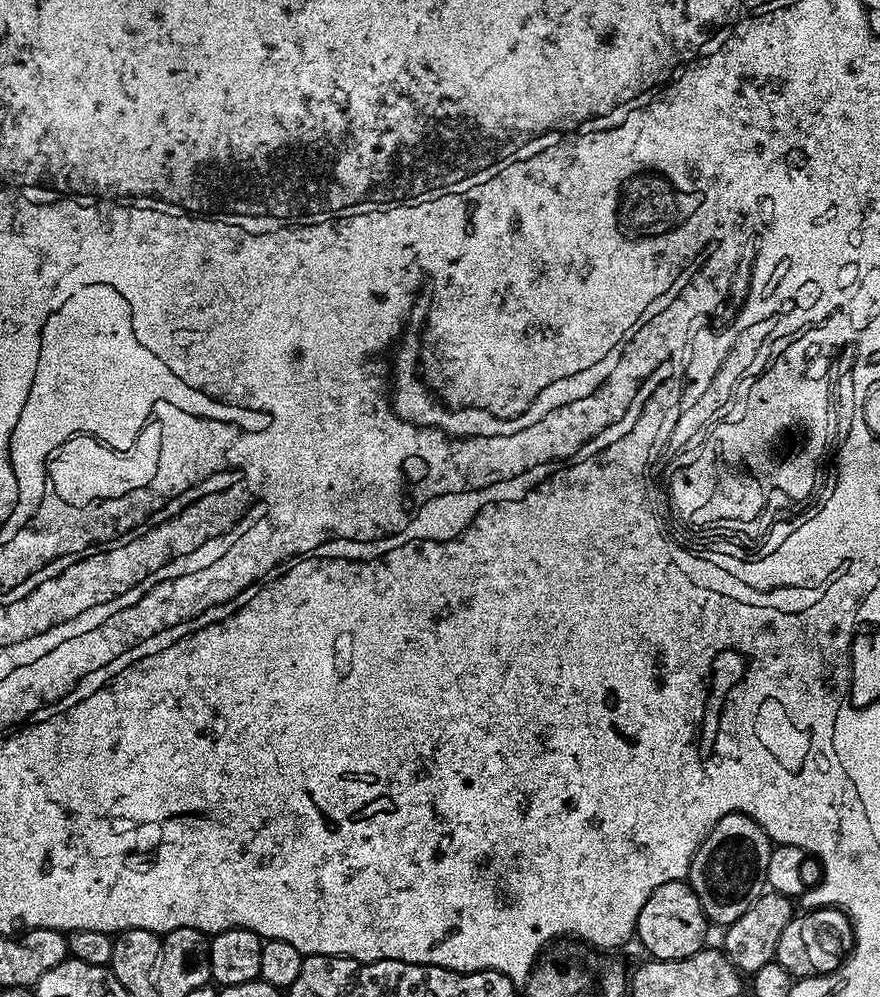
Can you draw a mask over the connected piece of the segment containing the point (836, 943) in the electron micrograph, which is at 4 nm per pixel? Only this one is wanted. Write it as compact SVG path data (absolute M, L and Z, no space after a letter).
M825 906L808 910L805 916L793 915L792 921L782 930L774 959L788 971L793 978L806 976L828 976L837 972L848 958L854 943L852 921L839 908Z

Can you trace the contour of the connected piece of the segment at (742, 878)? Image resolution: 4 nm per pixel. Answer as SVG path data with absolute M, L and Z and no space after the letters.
M743 811L722 817L706 834L690 862L686 883L698 894L704 915L713 925L733 924L766 890L766 866L774 847L764 827Z

